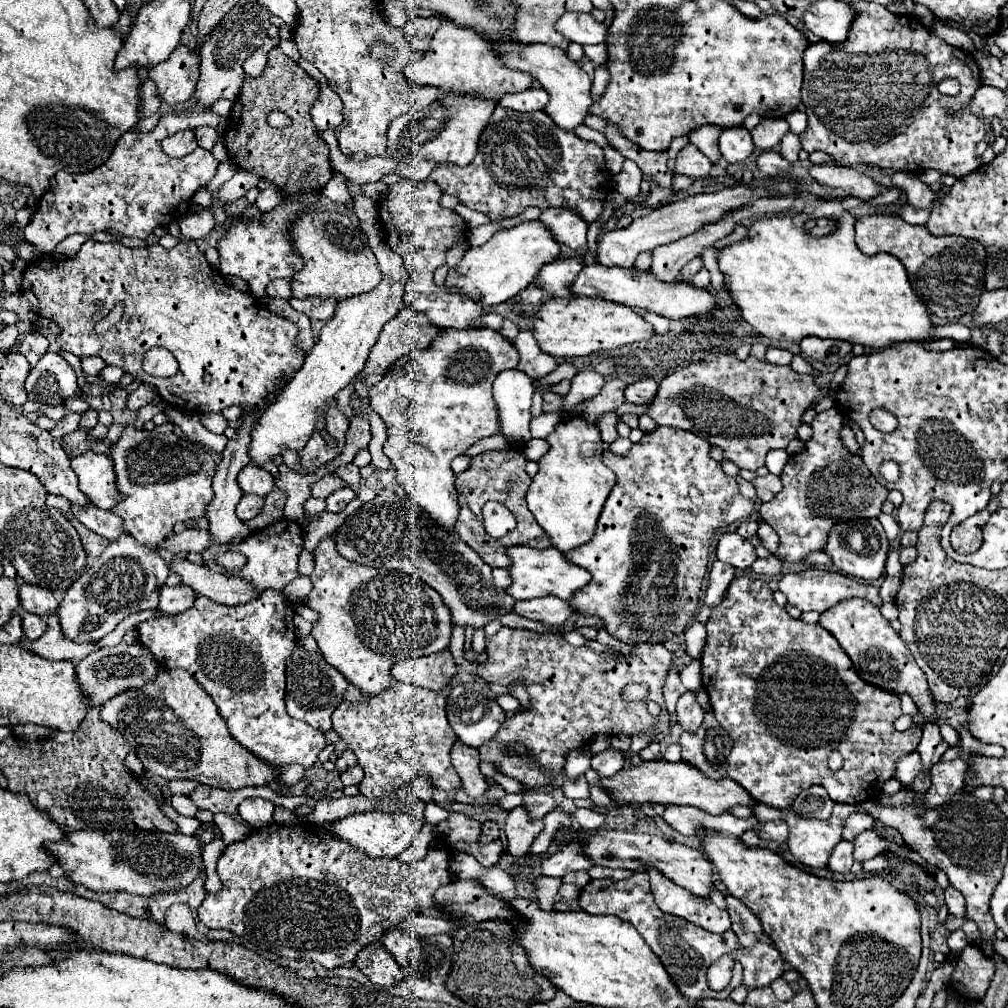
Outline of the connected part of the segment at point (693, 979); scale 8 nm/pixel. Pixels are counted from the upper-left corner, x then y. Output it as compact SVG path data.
M637 871L629 879L623 879L623 881L593 879L591 883L587 883L581 889L577 903L583 911L587 911L591 915L615 915L623 921L629 921L641 933L641 937L647 941L647 945L653 949L653 953L661 959L671 981L675 983L675 987L679 989L679 993L683 997L687 997L687 999L705 999L705 997L729 999L729 993L741 985L741 977L743 977L741 965L733 967L733 979L723 991L713 991L705 979L709 965L717 957L739 947L735 933L725 931L721 935L713 935L697 925L689 925L687 921L681 921L679 917L669 917L669 915L661 913L661 909L657 909L657 905L653 901L653 895L649 889L649 875L645 871Z

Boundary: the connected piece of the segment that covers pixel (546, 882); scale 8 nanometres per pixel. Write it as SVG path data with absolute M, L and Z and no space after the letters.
M537 877L533 881L533 887L537 889L537 899L539 899L543 909L547 909L547 911L553 909L553 899L557 895L559 885L561 885L559 877L557 879L555 877Z

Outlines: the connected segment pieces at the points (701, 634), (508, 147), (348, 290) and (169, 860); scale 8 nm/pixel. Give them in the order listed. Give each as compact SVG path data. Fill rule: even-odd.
M695 621L687 633L685 633L685 651L691 659L699 659L701 655L701 649L703 649L703 643L705 643L705 625L701 625L699 621Z
M501 105L495 107L489 123L485 125L479 137L479 151L471 165L465 169L457 169L453 165L439 165L429 175L433 183L439 185L441 193L455 195L463 205L485 213L491 221L499 221L505 217L517 217L527 207L567 207L573 209L583 221L593 223L601 217L607 195L611 193L611 175L607 173L603 149L595 143L579 139L573 131L565 131L557 127L545 111L533 113L513 113Z
M311 209L289 225L293 251L303 259L303 269L291 279L291 297L335 297L345 299L377 287L379 269L367 245L363 229L345 213Z
M69 831L61 841L45 843L65 877L91 891L127 891L151 897L189 885L203 869L197 837L161 831Z

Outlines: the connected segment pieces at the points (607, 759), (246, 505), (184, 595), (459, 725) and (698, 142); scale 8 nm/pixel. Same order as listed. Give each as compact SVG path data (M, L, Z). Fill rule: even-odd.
M607 749L603 753L593 755L591 767L599 773L599 777L611 777L613 773L621 771L625 763L625 753L619 749Z
M243 495L239 505L237 505L237 517L241 521L249 521L253 517L257 517L263 509L263 497L259 495Z
M175 585L175 587L163 587L161 589L161 601L159 601L159 611L165 615L179 615L193 607L195 593L187 585Z
M485 681L457 683L447 695L447 719L455 735L469 747L481 747L489 741L505 721L505 711L497 705L497 695L487 687Z
M703 125L701 129L695 129L693 133L689 133L689 141L709 157L711 163L717 163L721 153L719 153L719 135L721 135L721 127L715 127L715 125Z

